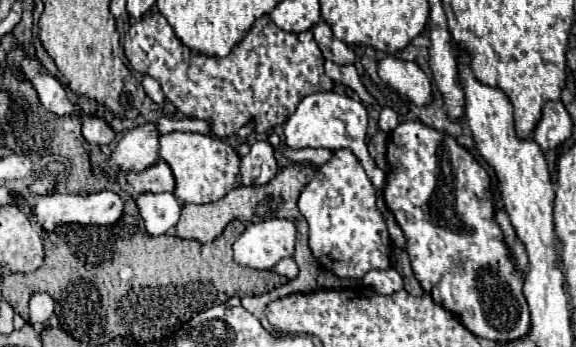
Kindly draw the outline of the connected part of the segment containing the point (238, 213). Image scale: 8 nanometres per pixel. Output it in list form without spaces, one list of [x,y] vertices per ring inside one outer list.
[[[295,163],[295,165],[289,165],[289,167],[281,169],[265,187],[263,185],[235,187],[235,189],[231,189],[225,197],[221,197],[215,203],[209,203],[209,205],[183,205],[181,219],[177,223],[177,237],[209,243],[215,237],[219,237],[221,231],[233,219],[259,223],[259,221],[271,219],[271,217],[279,217],[279,219],[285,217],[285,219],[291,219],[291,221],[299,223],[301,213],[297,209],[297,197],[301,195],[301,189],[305,189],[305,185],[315,177],[315,173],[317,173],[315,167]]]

